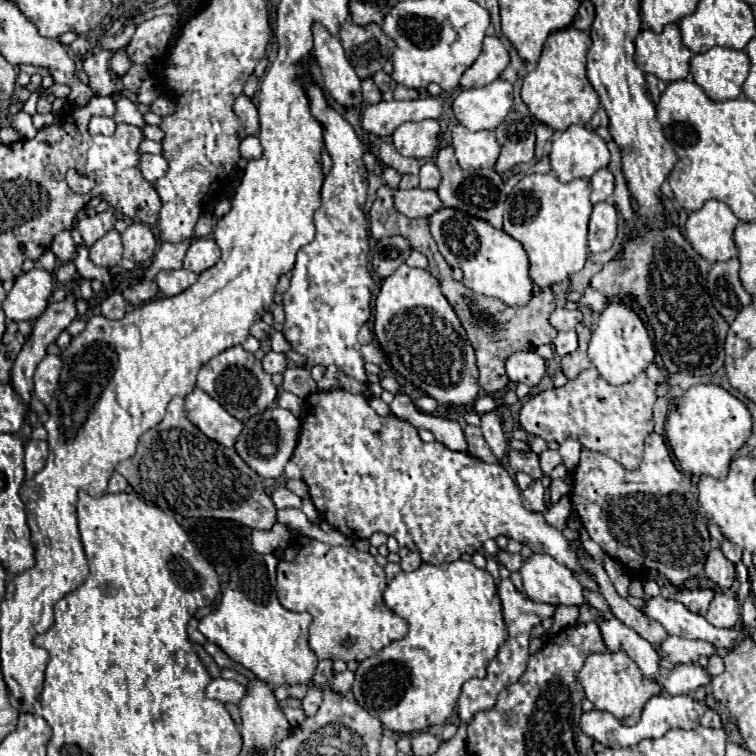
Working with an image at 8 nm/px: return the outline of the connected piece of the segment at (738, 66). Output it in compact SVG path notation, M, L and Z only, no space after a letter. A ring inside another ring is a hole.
M715 46L691 58L691 76L711 100L729 100L739 98L749 66L745 52Z

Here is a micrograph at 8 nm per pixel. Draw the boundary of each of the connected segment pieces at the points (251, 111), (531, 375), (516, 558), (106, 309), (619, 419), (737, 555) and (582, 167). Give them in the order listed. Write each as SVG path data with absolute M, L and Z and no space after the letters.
M241 94L241 96L235 100L233 110L235 110L235 114L241 118L241 122L243 122L243 130L241 130L241 136L243 136L243 138L259 132L259 114L257 114L257 108L255 108L255 104L251 102L249 96Z
M515 352L505 362L507 376L511 382L523 382L527 386L537 386L545 374L545 360L537 352Z
M501 550L501 552L497 554L497 558L499 558L499 562L501 562L509 572L521 570L521 566L525 564L525 560L523 560L521 554L509 554L509 552L505 552L505 550Z
M119 292L107 296L103 302L101 302L101 314L105 318L121 318L127 310L127 302L123 300L123 296Z
M589 368L561 388L531 396L519 412L519 424L525 432L541 436L547 442L555 440L563 444L567 438L575 438L583 448L609 454L613 460L633 470L641 462L645 438L653 432L651 410L655 400L655 382L651 382L645 372L623 386L611 386L595 368Z
M725 538L723 544L721 544L721 552L725 554L727 560L731 560L731 562L739 562L739 560L741 560L741 552L743 552L743 548L737 546L737 544L733 544L729 538Z
M569 126L553 140L549 154L551 168L561 182L591 178L597 170L609 164L609 150L595 130L585 126Z

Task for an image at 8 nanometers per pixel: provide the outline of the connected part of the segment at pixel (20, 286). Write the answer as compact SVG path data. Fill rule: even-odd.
M29 270L23 272L13 290L7 294L3 302L5 316L9 320L35 320L47 308L49 296L53 292L53 274L47 270Z

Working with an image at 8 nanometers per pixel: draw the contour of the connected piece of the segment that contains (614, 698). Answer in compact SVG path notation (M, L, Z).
M623 650L587 656L587 660L579 672L579 682L585 690L585 696L595 704L597 710L611 712L623 724L635 724L641 716L645 702L649 698L661 694L661 690L663 690L661 684L655 680L649 680Z

